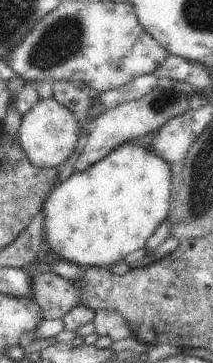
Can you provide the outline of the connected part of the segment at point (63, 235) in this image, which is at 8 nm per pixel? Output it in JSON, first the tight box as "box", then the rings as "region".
{"box":[44,140,179,268],"region":[[[137,140],[121,145],[100,164],[88,171],[76,172],[55,189],[44,206],[48,224],[46,237],[54,252],[69,262],[83,266],[111,268],[131,253],[146,248],[149,239],[170,219],[179,189],[174,166],[151,145],[141,145],[143,143]]]}

